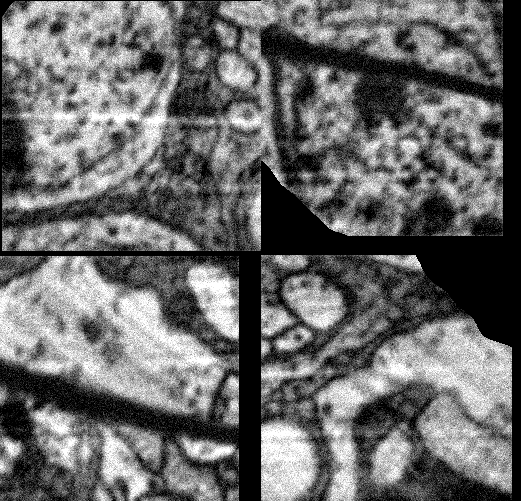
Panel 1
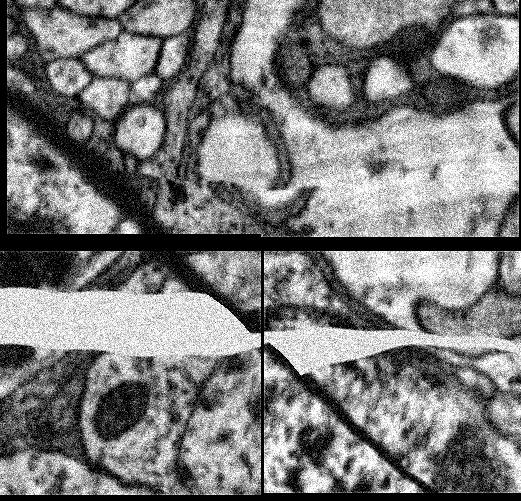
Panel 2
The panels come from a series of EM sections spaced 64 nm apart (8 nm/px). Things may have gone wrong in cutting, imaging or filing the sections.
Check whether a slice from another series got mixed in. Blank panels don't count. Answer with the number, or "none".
none

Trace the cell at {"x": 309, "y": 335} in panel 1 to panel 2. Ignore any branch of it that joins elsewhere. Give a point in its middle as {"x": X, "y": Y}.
{"x": 173, "y": 56}

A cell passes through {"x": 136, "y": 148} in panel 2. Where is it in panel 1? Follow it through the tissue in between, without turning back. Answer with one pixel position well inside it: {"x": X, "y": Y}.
{"x": 246, "y": 117}

